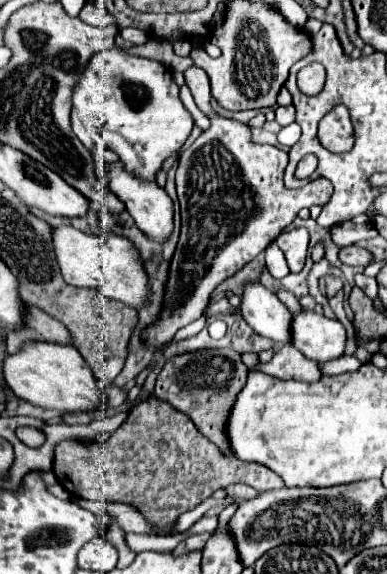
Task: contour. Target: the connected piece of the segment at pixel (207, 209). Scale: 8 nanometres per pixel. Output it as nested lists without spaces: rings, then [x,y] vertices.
[[[197,65],[189,67],[185,71],[185,83],[189,85],[199,109],[211,119],[211,127],[203,131],[195,143],[181,153],[179,157],[179,167],[175,175],[177,183],[177,195],[181,203],[181,235],[179,243],[175,247],[171,265],[169,265],[169,275],[167,275],[167,285],[165,285],[165,295],[163,295],[163,307],[155,323],[143,329],[141,341],[147,347],[167,343],[173,339],[173,335],[199,319],[209,305],[209,295],[213,289],[233,273],[237,273],[245,263],[255,259],[261,251],[265,251],[267,245],[271,245],[277,235],[297,217],[299,209],[311,207],[311,205],[321,205],[331,199],[331,181],[327,179],[315,179],[313,183],[301,187],[301,189],[287,189],[283,185],[283,171],[287,167],[287,153],[273,147],[273,145],[263,145],[263,143],[253,143],[251,139],[251,129],[245,123],[239,121],[229,121],[213,113],[209,99],[211,99],[211,85],[209,77],[203,69]]]

